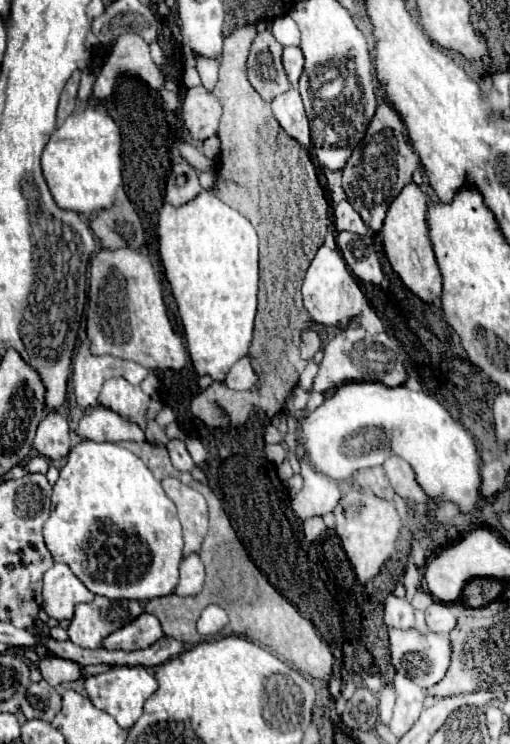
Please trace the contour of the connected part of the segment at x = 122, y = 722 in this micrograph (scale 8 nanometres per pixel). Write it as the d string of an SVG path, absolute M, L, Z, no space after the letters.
M113 666L111 670L85 678L85 690L91 702L115 718L121 728L131 728L143 714L143 704L157 690L157 680L143 666Z

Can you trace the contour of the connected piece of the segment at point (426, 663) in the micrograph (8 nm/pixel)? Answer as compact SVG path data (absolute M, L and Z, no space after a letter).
M389 628L389 640L391 640L391 662L399 674L405 674L421 688L435 686L449 668L451 662L451 642L447 634L433 634L433 632L419 632L417 628L409 630L397 630Z

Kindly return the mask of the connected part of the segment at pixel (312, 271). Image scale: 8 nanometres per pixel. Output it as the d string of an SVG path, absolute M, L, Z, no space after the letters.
M321 246L317 256L311 260L311 266L303 278L301 294L303 294L303 306L309 312L309 316L317 324L323 324L327 328L337 328L339 324L347 324L351 318L361 314L361 308L367 302L359 282L347 268L339 250L331 250L327 246Z

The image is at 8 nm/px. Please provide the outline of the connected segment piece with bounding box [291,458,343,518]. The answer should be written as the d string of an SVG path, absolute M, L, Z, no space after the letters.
M301 458L301 476L305 480L305 486L291 498L291 508L295 516L309 518L333 512L343 498L337 482L329 480L325 474L315 472L305 458Z

